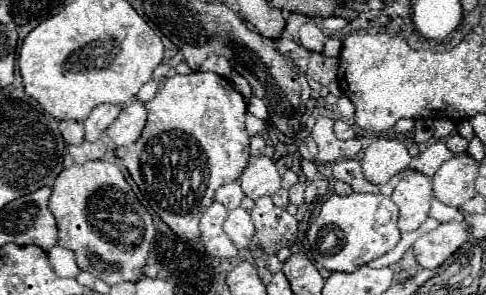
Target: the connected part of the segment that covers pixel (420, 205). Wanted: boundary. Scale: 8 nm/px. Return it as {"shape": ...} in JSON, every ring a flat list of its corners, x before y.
{"shape":[[413,173,397,183,391,199,397,203,401,211,399,217,401,233,415,231,427,219,431,195,433,195,431,179,423,173]]}

